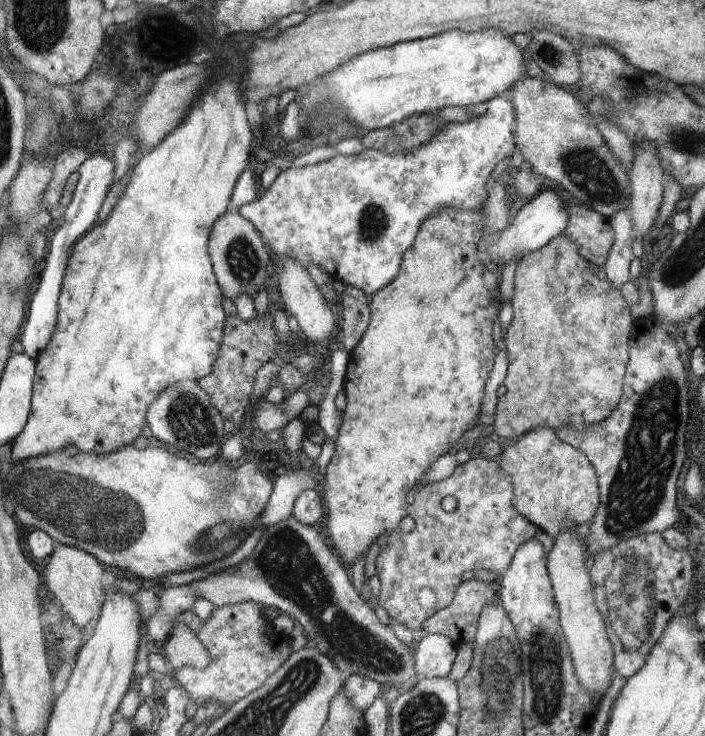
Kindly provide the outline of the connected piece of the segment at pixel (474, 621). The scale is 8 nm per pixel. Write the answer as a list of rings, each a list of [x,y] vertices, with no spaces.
[[[476,579],[462,582],[456,590],[452,604],[447,608],[437,611],[432,617],[422,623],[422,634],[437,633],[449,637],[456,646],[464,645],[475,639],[479,617],[487,603],[500,603],[497,584],[489,584]]]

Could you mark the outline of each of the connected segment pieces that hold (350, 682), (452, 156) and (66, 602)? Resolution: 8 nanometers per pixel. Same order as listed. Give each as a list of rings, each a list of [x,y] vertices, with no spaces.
[[[348,675],[343,685],[342,693],[350,700],[352,707],[363,713],[374,703],[378,696],[382,696],[383,687],[373,679],[363,675]]]
[[[504,93],[493,97],[486,104],[486,114],[480,117],[474,117],[469,121],[462,123],[446,123],[445,126],[427,143],[422,144],[418,149],[413,151],[401,151],[398,153],[386,153],[377,149],[365,149],[356,155],[337,155],[329,162],[318,164],[317,166],[292,167],[287,170],[281,170],[280,174],[271,186],[264,192],[264,196],[260,196],[258,200],[254,200],[251,204],[246,204],[237,210],[243,218],[246,218],[261,235],[264,244],[269,247],[271,252],[276,252],[281,259],[284,256],[297,259],[304,267],[309,263],[318,265],[330,275],[332,280],[348,284],[348,286],[356,287],[363,291],[369,298],[373,296],[380,288],[384,288],[388,282],[394,280],[398,266],[400,266],[400,258],[408,248],[419,238],[421,223],[429,217],[434,216],[443,209],[455,209],[456,211],[473,212],[484,208],[489,198],[486,187],[488,178],[491,176],[495,166],[502,160],[512,157],[515,151],[515,132],[514,121],[516,121],[512,104],[509,102],[509,94]]]
[[[55,544],[53,554],[49,557],[46,574],[42,578],[54,593],[62,609],[72,618],[76,627],[86,627],[98,621],[102,608],[102,596],[106,588],[102,584],[104,566],[93,555],[75,547]]]

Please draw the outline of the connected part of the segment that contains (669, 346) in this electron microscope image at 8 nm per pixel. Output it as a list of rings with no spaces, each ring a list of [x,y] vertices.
[[[652,314],[648,318],[636,320],[628,340],[629,362],[627,365],[623,394],[616,409],[603,422],[574,429],[563,425],[554,430],[559,440],[580,450],[595,469],[599,487],[599,506],[590,534],[583,540],[590,558],[596,554],[615,548],[620,542],[651,534],[662,533],[678,522],[677,482],[684,464],[684,434],[689,420],[688,384],[684,366],[674,340],[664,326]]]

